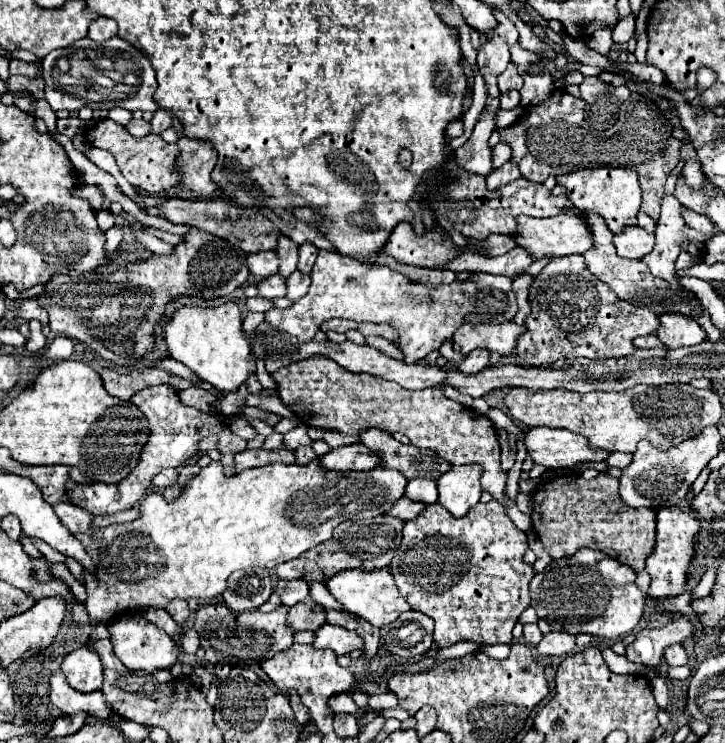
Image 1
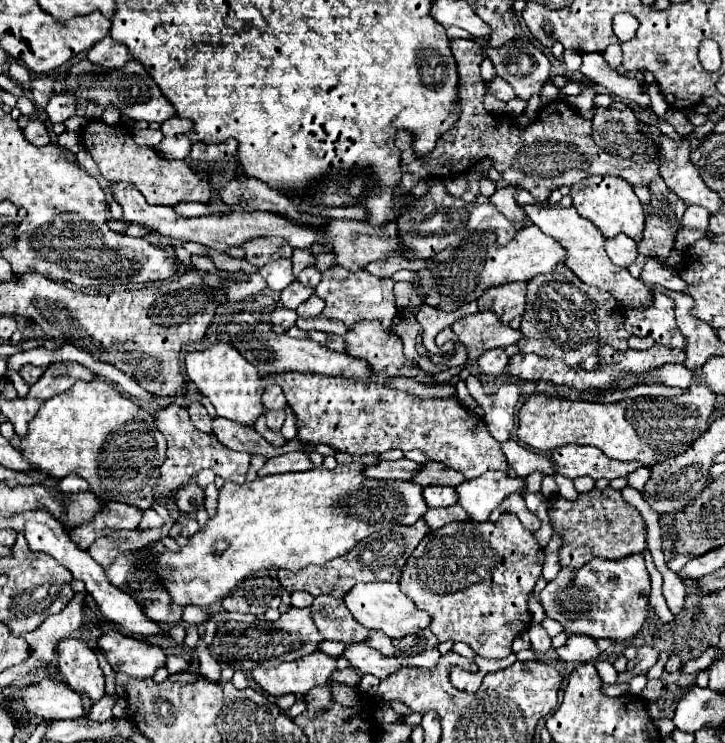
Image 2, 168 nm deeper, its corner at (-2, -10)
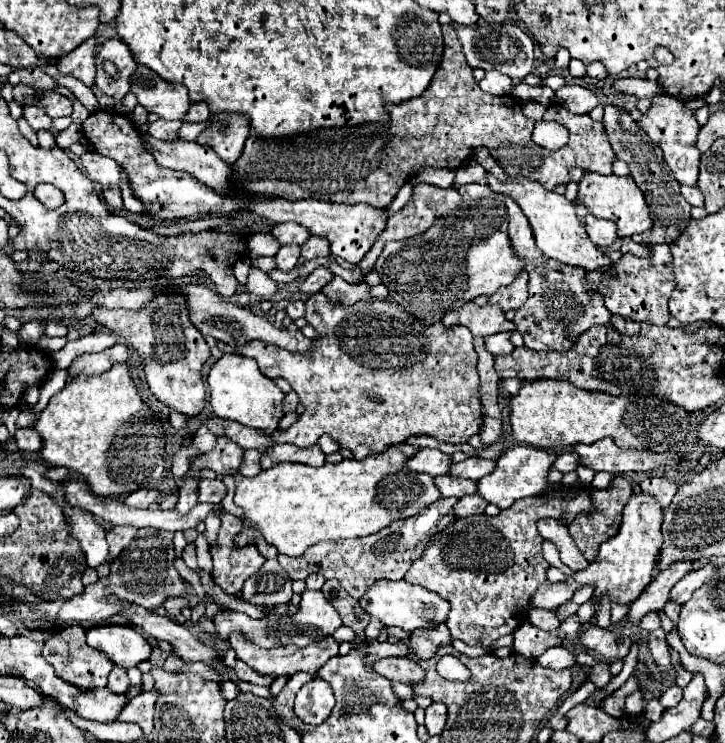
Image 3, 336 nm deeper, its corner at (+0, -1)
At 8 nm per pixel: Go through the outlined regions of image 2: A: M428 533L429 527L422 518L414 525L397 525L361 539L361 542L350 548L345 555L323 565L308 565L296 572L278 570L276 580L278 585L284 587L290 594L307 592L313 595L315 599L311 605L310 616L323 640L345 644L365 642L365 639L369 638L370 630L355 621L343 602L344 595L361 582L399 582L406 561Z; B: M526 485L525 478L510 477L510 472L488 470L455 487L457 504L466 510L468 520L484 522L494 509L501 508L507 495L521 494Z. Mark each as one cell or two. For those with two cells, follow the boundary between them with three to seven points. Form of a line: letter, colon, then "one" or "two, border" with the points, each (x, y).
A: two, border (315, 598), (320, 594), (330, 594), (342, 599)
B: one

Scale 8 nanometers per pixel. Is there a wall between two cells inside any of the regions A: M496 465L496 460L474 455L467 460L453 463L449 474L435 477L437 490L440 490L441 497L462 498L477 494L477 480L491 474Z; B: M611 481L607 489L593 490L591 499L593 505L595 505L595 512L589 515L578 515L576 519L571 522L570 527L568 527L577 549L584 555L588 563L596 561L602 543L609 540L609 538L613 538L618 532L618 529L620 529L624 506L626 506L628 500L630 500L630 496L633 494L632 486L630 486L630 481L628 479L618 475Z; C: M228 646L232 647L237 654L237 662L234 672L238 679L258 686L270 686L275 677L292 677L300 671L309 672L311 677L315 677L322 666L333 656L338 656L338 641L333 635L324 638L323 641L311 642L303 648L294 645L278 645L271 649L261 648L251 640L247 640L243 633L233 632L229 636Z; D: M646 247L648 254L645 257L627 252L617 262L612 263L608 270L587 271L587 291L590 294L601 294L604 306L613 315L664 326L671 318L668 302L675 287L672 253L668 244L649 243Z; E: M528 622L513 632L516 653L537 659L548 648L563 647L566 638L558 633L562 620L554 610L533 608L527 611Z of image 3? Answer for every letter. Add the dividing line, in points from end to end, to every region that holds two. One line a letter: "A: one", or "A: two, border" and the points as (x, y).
A: two, border (448, 474), (462, 477), (476, 480)
B: one
C: two, border (237, 659), (241, 659), (257, 672), (274, 677)
D: one
E: two, border (527, 622), (545, 631), (556, 633)

